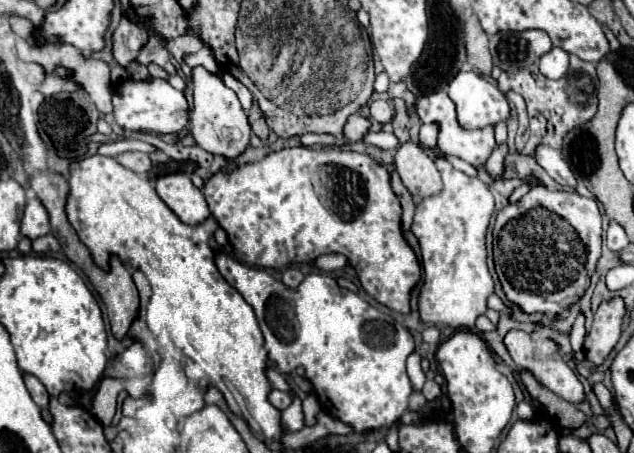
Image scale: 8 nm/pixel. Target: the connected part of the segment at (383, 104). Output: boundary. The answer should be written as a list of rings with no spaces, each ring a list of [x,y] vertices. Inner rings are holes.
[[[374,101],[370,105],[370,115],[380,123],[388,123],[392,119],[392,107],[388,105],[388,101]]]

